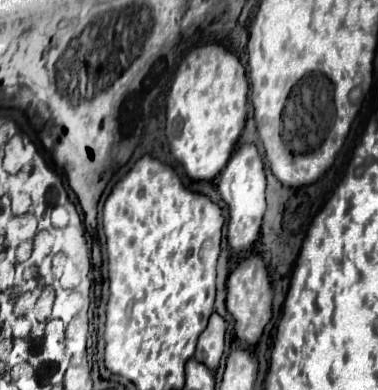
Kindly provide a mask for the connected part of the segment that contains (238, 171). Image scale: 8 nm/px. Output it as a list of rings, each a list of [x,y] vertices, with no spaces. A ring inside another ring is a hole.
[[[235,149],[229,163],[219,175],[219,193],[229,207],[229,225],[227,225],[227,241],[233,251],[247,253],[253,249],[253,243],[259,237],[261,219],[265,213],[265,175],[263,175],[263,161],[257,149]]]

